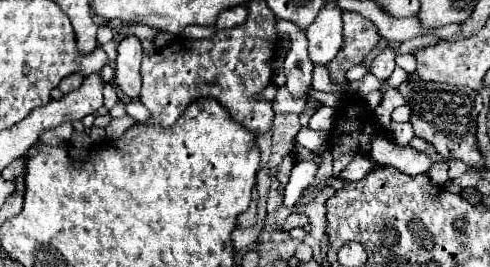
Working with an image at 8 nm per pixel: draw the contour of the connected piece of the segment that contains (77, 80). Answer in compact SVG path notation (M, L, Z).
M75 73L73 77L65 77L65 81L61 81L59 89L61 89L63 93L69 93L69 91L75 91L75 89L79 89L79 87L81 87L83 79L85 79L85 75L83 75L83 73Z

